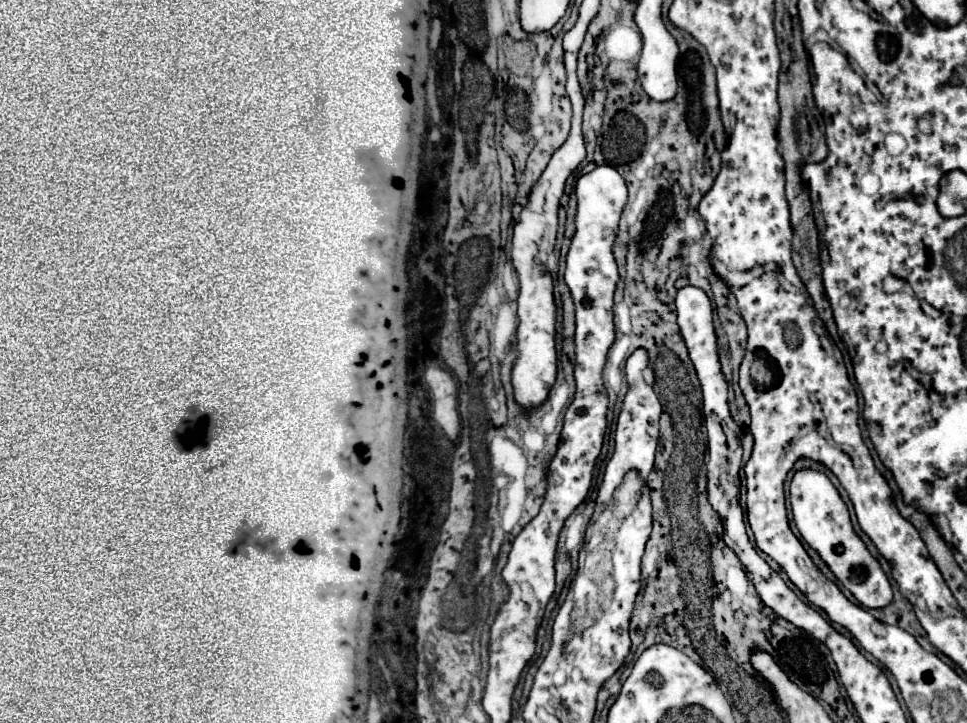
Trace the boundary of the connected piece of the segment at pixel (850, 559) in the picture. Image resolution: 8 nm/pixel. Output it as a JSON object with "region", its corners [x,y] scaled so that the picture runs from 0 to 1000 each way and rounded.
{"region":[[[830,647],[820,656],[818,705],[830,747],[847,763],[851,777],[855,777],[866,802],[886,827],[890,838],[913,841],[923,830],[923,816],[915,791],[911,788],[911,780],[907,777],[907,772],[901,769],[892,747],[884,739],[874,694],[870,692],[861,667],[851,653]]]}

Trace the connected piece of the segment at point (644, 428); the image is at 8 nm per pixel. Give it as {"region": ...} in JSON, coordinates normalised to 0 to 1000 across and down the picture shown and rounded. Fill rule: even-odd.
{"region":[[[657,487],[648,498],[648,531],[650,542],[644,553],[644,564],[638,581],[638,595],[636,595],[636,625],[632,636],[628,639],[626,658],[619,675],[617,694],[630,694],[634,678],[642,669],[644,658],[650,650],[659,650],[665,661],[670,661],[673,647],[675,647],[675,633],[677,633],[678,620],[681,607],[681,581],[684,574],[684,559],[675,542],[675,537],[665,526],[665,512],[669,509],[669,487]]]}

